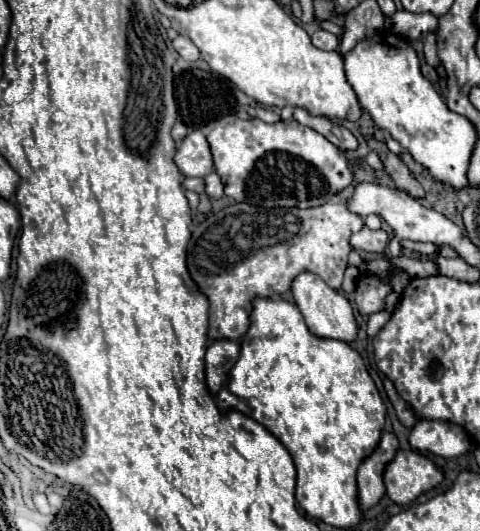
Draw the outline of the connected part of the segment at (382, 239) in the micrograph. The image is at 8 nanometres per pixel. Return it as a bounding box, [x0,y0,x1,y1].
[351,227,389,255]

